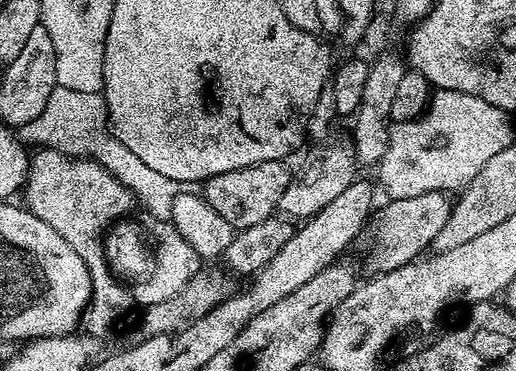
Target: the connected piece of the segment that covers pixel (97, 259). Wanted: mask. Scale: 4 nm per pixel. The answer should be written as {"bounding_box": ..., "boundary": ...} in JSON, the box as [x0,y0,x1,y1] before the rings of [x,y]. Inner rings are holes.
{"bounding_box":[23,147,134,336],"boundary":[[[41,147],[31,153],[23,196],[23,207],[42,218],[42,222],[54,226],[54,230],[58,230],[58,234],[78,250],[78,258],[82,258],[82,262],[86,262],[86,270],[90,270],[92,298],[82,317],[83,331],[92,336],[110,335],[116,323],[134,307],[134,301],[131,291],[108,269],[102,237],[112,221],[133,211],[131,190],[96,160],[67,156],[56,149]]]}

